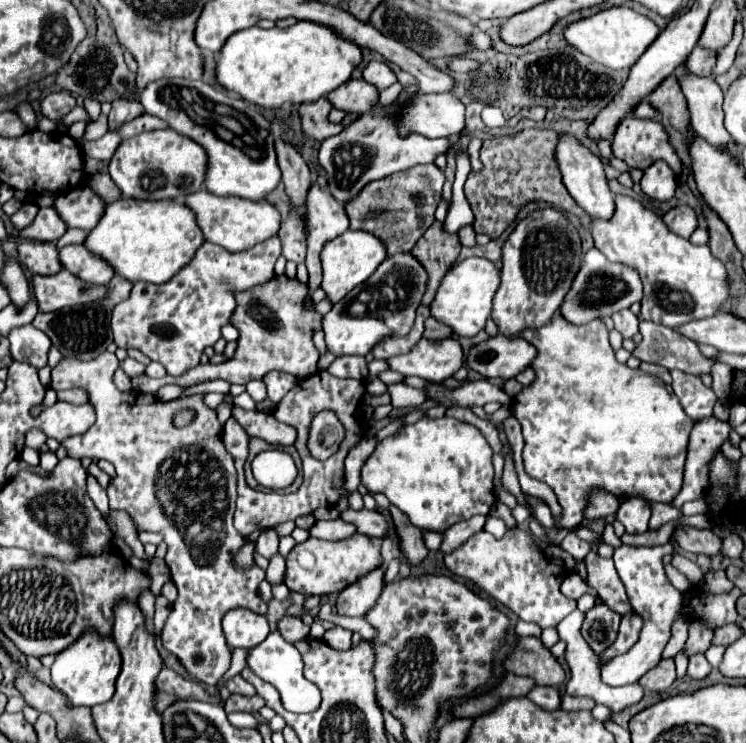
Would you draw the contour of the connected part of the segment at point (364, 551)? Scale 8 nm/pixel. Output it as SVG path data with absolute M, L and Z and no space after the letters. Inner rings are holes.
M354 534L346 540L318 540L308 538L304 544L296 544L296 548L286 558L286 580L284 584L292 592L300 592L304 596L326 596L334 592L342 592L348 584L354 584L356 580L364 578L368 572L382 566L384 558L380 554L382 538Z

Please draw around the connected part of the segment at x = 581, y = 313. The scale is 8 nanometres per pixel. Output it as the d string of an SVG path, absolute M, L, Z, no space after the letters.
M592 248L584 254L580 272L576 274L576 280L572 280L572 288L568 290L568 296L564 298L564 304L558 312L570 324L588 324L590 320L604 320L618 310L630 308L634 302L640 300L642 282L638 278L638 272L624 264L610 262L598 248Z

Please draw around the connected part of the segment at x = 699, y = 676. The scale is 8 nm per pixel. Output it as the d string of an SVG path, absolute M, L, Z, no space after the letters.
M696 654L688 662L688 676L692 680L704 680L704 678L708 678L710 670L712 670L712 666L708 664L708 660L706 660L704 654Z

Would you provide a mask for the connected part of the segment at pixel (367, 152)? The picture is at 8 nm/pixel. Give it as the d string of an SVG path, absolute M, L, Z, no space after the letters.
M378 106L358 116L340 134L326 138L318 150L318 162L326 170L330 194L344 206L348 204L348 200L354 200L366 184L386 178L394 172L402 172L416 164L434 162L436 156L446 154L448 148L450 144L444 140L436 140L436 138L432 140L432 138L418 136L418 134L400 138L392 112L386 114L382 106Z

